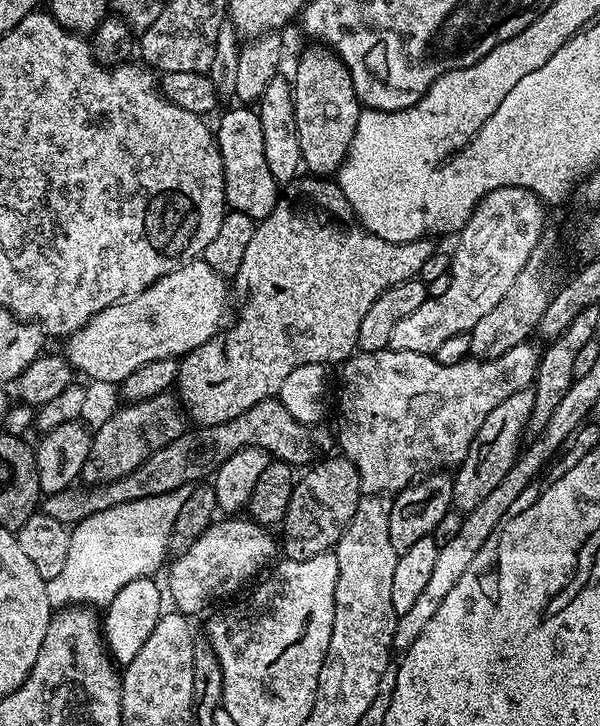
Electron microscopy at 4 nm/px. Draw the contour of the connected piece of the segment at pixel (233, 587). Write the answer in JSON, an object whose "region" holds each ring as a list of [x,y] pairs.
{"region":[[[240,518],[217,519],[191,546],[175,557],[176,561],[168,572],[168,588],[166,584],[166,596],[176,603],[173,604],[175,611],[193,614],[202,611],[207,604],[215,605],[225,598],[235,597],[239,593],[236,591],[251,576],[259,577],[269,567],[268,559],[278,548],[277,541],[275,544],[268,533],[271,531],[250,518],[236,519]]]}

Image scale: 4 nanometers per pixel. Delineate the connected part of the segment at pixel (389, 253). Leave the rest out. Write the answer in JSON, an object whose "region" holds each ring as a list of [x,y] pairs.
{"region":[[[297,178],[283,189],[282,195],[277,199],[274,210],[259,221],[254,230],[254,238],[250,238],[250,246],[246,246],[246,255],[242,258],[242,266],[238,266],[238,274],[234,278],[234,300],[240,303],[240,313],[236,316],[236,321],[217,332],[214,338],[210,338],[202,346],[198,346],[194,351],[179,361],[180,369],[176,375],[175,391],[178,399],[186,413],[187,419],[196,426],[218,426],[222,422],[230,422],[230,418],[238,418],[238,414],[246,414],[250,406],[258,406],[258,402],[271,400],[280,396],[283,383],[286,378],[298,366],[306,363],[320,363],[327,366],[339,365],[357,351],[358,330],[362,326],[362,318],[366,318],[366,310],[376,299],[382,295],[390,286],[394,286],[403,280],[415,280],[420,275],[422,266],[426,263],[426,258],[434,251],[434,244],[431,239],[425,238],[414,242],[386,242],[386,238],[378,238],[370,230],[366,230],[364,225],[356,219],[346,194],[342,194],[339,183],[332,178]]]}

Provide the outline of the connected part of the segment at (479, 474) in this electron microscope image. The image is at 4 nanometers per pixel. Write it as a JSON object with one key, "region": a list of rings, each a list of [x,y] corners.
{"region":[[[534,387],[518,390],[518,394],[510,394],[506,402],[494,406],[494,410],[486,414],[486,422],[482,422],[478,434],[474,434],[466,458],[454,472],[452,502],[461,513],[478,506],[478,502],[482,502],[482,498],[486,498],[486,494],[490,494],[490,490],[494,490],[494,486],[506,478],[506,470],[510,470],[522,451],[520,439],[525,439],[530,410],[534,410]]]}

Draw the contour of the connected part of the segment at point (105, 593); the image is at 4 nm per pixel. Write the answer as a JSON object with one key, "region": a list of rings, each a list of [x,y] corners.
{"region":[[[167,492],[154,498],[138,498],[138,502],[126,502],[122,506],[114,506],[110,510],[102,510],[81,524],[75,525],[70,532],[70,550],[66,550],[66,566],[54,578],[46,582],[46,598],[50,598],[53,609],[59,610],[69,606],[107,606],[130,582],[143,576],[151,577],[152,572],[160,568],[164,555],[169,555],[174,518],[178,518],[178,510],[182,510],[182,502],[186,502],[188,492]]]}

